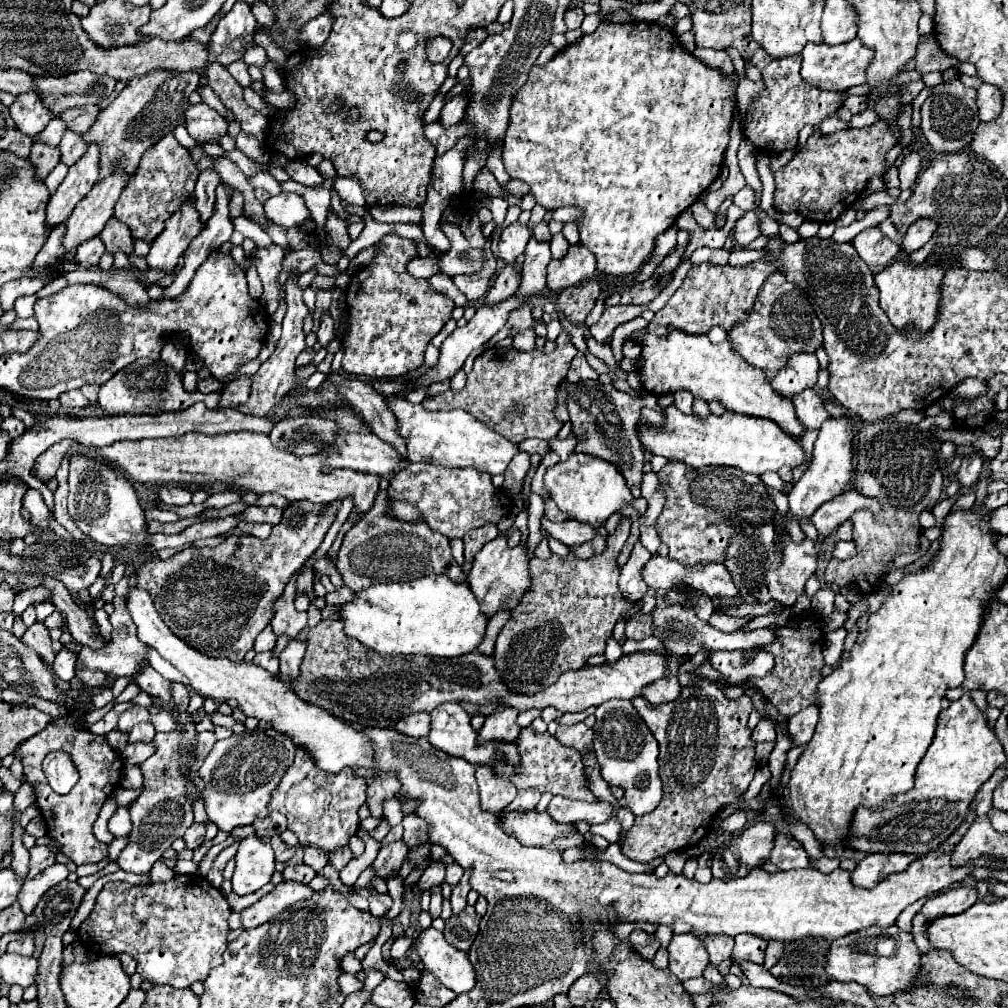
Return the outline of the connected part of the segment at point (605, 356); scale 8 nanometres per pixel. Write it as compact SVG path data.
M586 332L585 340L588 350L593 355L603 360L605 364L607 364L609 369L613 371L620 379L627 379L628 374L624 372L616 363L613 353L611 351L611 347L609 345L600 344L599 342L596 342L596 340L592 336L590 336L589 332Z

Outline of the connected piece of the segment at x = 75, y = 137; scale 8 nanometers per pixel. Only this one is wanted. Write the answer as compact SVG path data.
M68 130L68 132L64 134L62 142L60 142L60 152L62 152L62 158L60 158L60 160L62 160L64 164L72 166L72 164L86 152L86 148L88 148L88 144L86 144L84 136L82 136L80 132Z

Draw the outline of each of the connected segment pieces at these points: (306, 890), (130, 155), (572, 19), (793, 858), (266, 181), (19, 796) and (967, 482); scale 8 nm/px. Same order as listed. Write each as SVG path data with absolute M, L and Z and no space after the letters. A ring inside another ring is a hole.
M282 882L270 894L242 912L242 926L256 928L260 924L266 924L268 920L274 920L278 914L282 914L288 906L300 900L310 900L316 894L318 892L304 882Z
M150 72L144 78L130 80L128 86L120 92L120 96L108 108L104 108L100 112L96 124L84 134L84 136L88 136L88 144L90 142L100 144L100 176L98 176L98 180L102 180L102 176L108 176L110 166L122 156L126 158L128 174L134 174L134 170L140 162L140 156L152 144L156 144L156 140L164 138L166 134L172 134L178 124L184 124L184 112L190 106L188 96L198 88L198 84L200 84L200 74L196 74L196 72Z
M570 6L570 8L566 10L566 14L564 14L564 22L566 22L568 30L580 28L582 20L584 20L584 12L582 12L582 8L580 8L580 6Z
M776 832L774 848L770 852L770 862L778 866L780 870L792 870L792 868L810 868L810 858L804 850L804 846L794 840L792 836L786 836L782 832Z
M264 172L252 174L252 178L248 178L248 182L250 182L254 188L266 188L266 190L270 190L272 196L282 192L282 190L278 188L278 182L274 180L274 176L268 176L268 174L264 174Z
M24 782L24 784L20 786L20 790L14 794L14 806L16 806L16 810L24 812L24 810L26 810L30 804L34 804L34 802L36 802L36 794L34 794L32 784Z
M976 454L972 458L966 458L956 474L956 480L960 482L960 486L974 486L978 482L980 476L980 468L982 468L982 458Z

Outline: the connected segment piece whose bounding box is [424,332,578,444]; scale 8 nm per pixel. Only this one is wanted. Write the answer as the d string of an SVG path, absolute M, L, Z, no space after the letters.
M568 332L560 334L556 350L544 354L540 350L518 352L514 348L492 348L482 352L474 360L474 370L468 374L466 388L462 392L442 392L430 400L424 400L428 410L454 410L462 408L476 416L480 422L488 424L498 434L506 436L514 444L520 444L526 438L544 438L552 440L562 422L554 418L556 408L556 390L560 380L566 376L572 358L576 356L576 346Z

